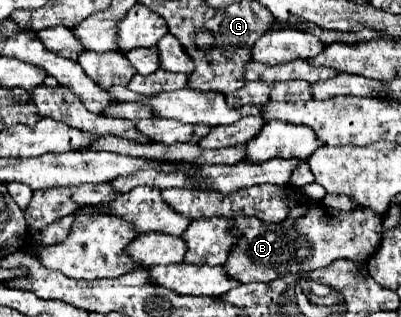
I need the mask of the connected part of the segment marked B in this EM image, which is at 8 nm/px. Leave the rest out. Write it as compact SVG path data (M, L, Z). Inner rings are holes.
M321 206L319 210L309 210L303 218L283 220L279 224L267 224L255 216L239 216L235 230L239 244L225 262L227 272L239 282L271 282L287 274L329 266L337 258L353 262L369 260L381 244L383 218L371 214L371 210L341 212Z

